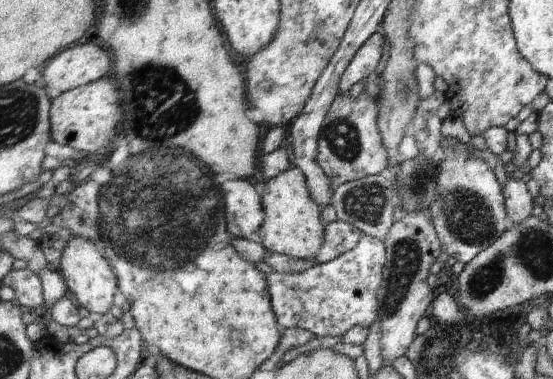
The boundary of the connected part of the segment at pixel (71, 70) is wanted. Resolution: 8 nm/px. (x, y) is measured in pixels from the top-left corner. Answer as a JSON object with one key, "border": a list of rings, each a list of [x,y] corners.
{"border":[[[84,42],[57,54],[43,69],[48,87],[65,93],[112,76],[112,60],[104,47]]]}

